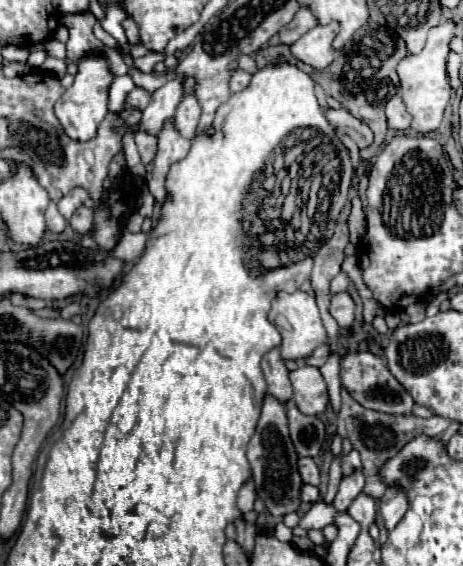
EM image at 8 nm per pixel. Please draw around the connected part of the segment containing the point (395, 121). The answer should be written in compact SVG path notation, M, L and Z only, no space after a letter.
M400 95L392 97L388 103L386 103L386 119L388 119L388 127L396 129L396 131L406 131L410 129L410 115L400 99Z

